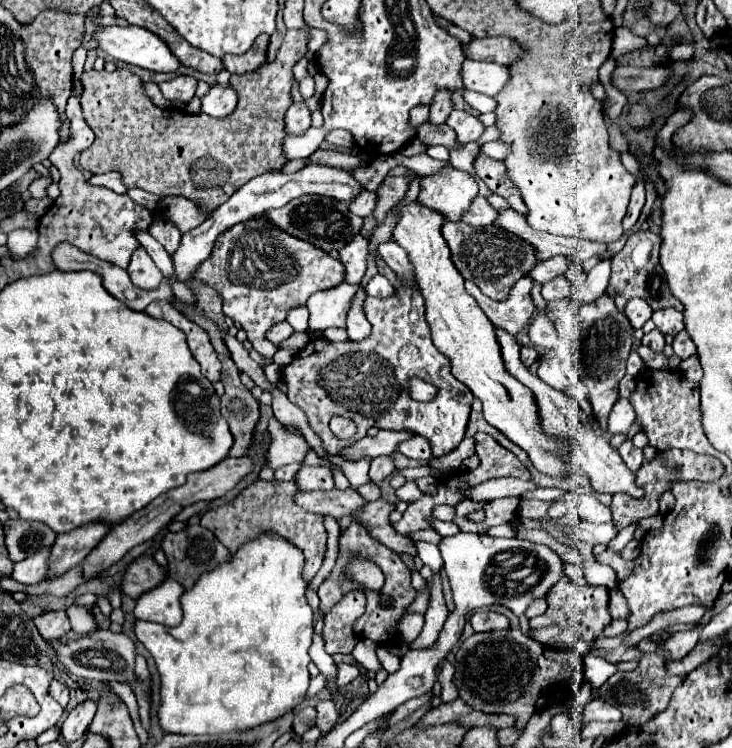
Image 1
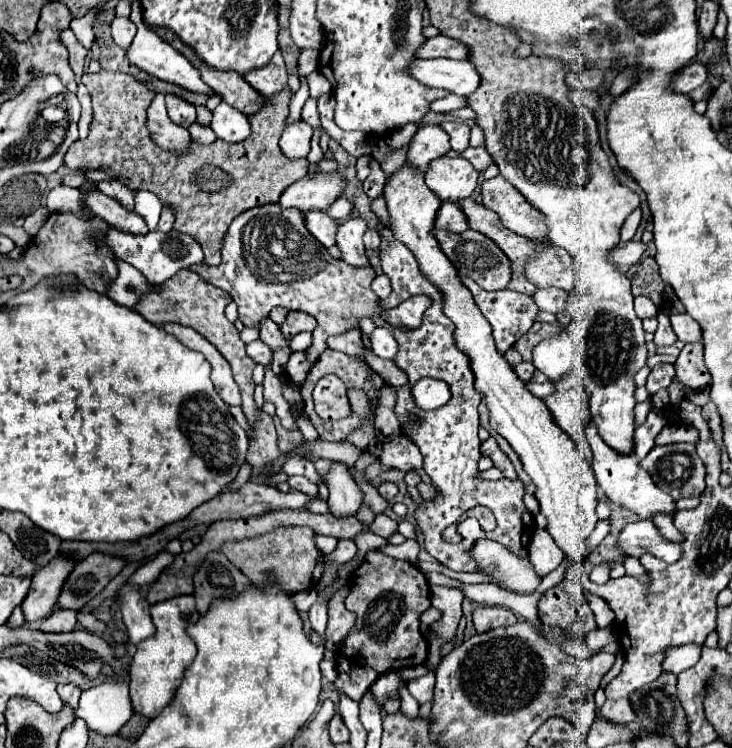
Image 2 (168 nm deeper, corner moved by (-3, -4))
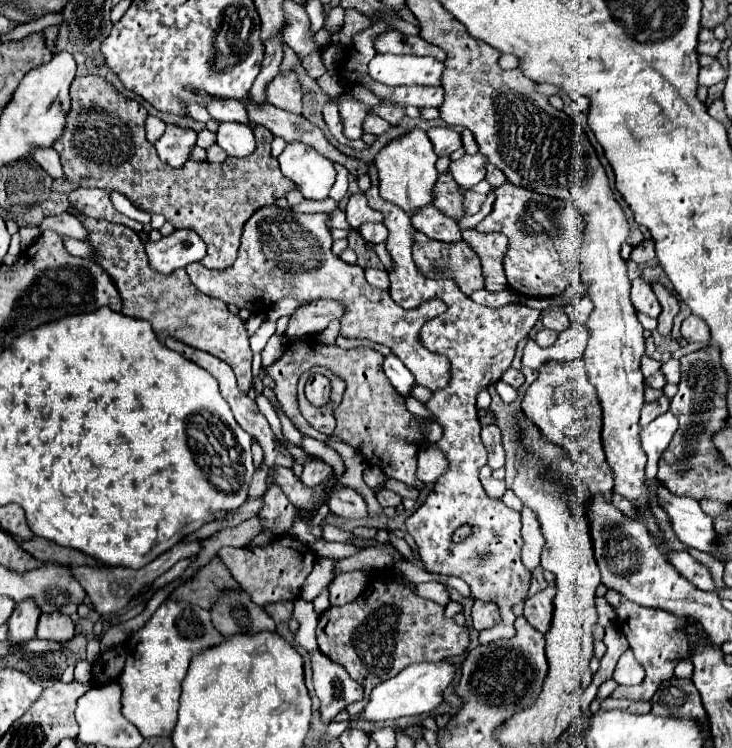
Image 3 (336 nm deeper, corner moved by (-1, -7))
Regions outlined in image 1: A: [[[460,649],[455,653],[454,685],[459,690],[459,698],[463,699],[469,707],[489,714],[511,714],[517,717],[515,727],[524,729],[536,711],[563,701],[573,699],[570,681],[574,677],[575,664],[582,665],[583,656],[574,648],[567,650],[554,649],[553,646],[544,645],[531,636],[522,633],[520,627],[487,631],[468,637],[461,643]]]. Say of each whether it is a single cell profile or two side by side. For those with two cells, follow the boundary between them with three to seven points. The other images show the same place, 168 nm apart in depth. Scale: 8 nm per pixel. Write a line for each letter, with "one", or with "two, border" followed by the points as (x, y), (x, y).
A: one

